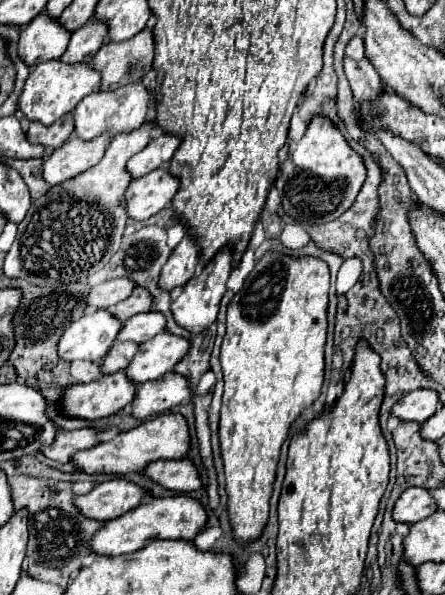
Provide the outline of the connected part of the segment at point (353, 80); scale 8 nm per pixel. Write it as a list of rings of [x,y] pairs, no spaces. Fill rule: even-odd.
[[[344,58],[344,74],[350,82],[350,88],[354,92],[356,102],[378,98],[378,92],[382,90],[382,80],[378,80],[374,66],[368,64],[366,58],[362,58],[362,60]]]

